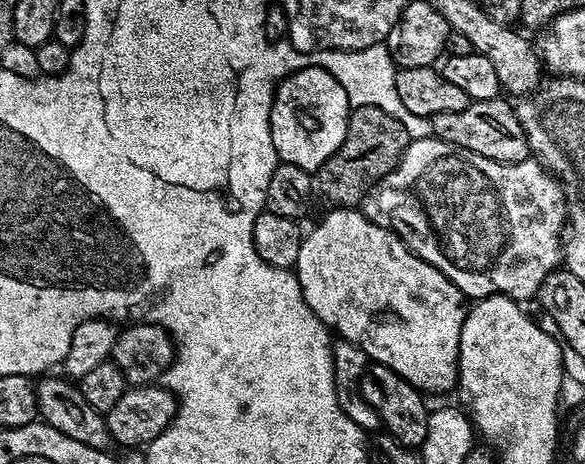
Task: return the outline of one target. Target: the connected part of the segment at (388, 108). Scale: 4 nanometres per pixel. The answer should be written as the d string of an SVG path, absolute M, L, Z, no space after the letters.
M385 44L364 47L362 50L329 49L317 54L316 64L324 71L328 71L332 79L340 83L340 87L344 87L351 106L367 105L392 115L407 129L411 138L417 139L430 133L429 120L412 115L412 111L408 111L408 107L400 103L400 95L396 91L398 69Z

